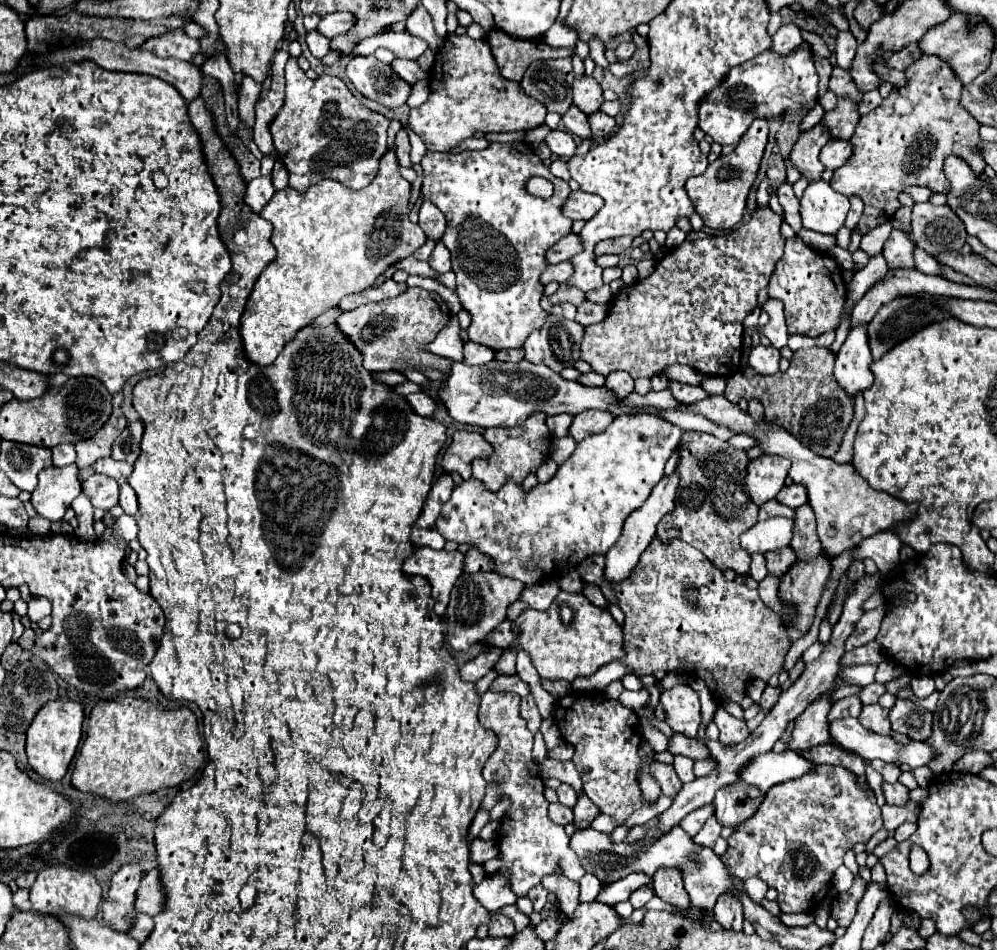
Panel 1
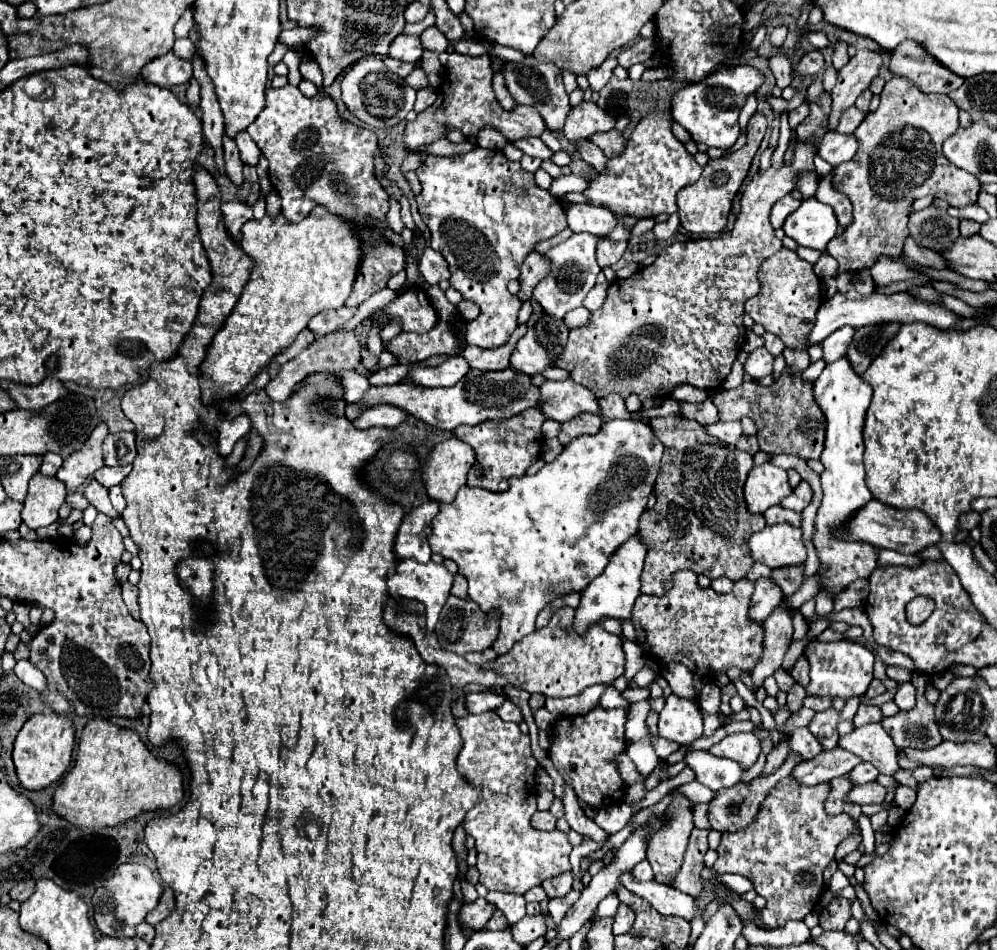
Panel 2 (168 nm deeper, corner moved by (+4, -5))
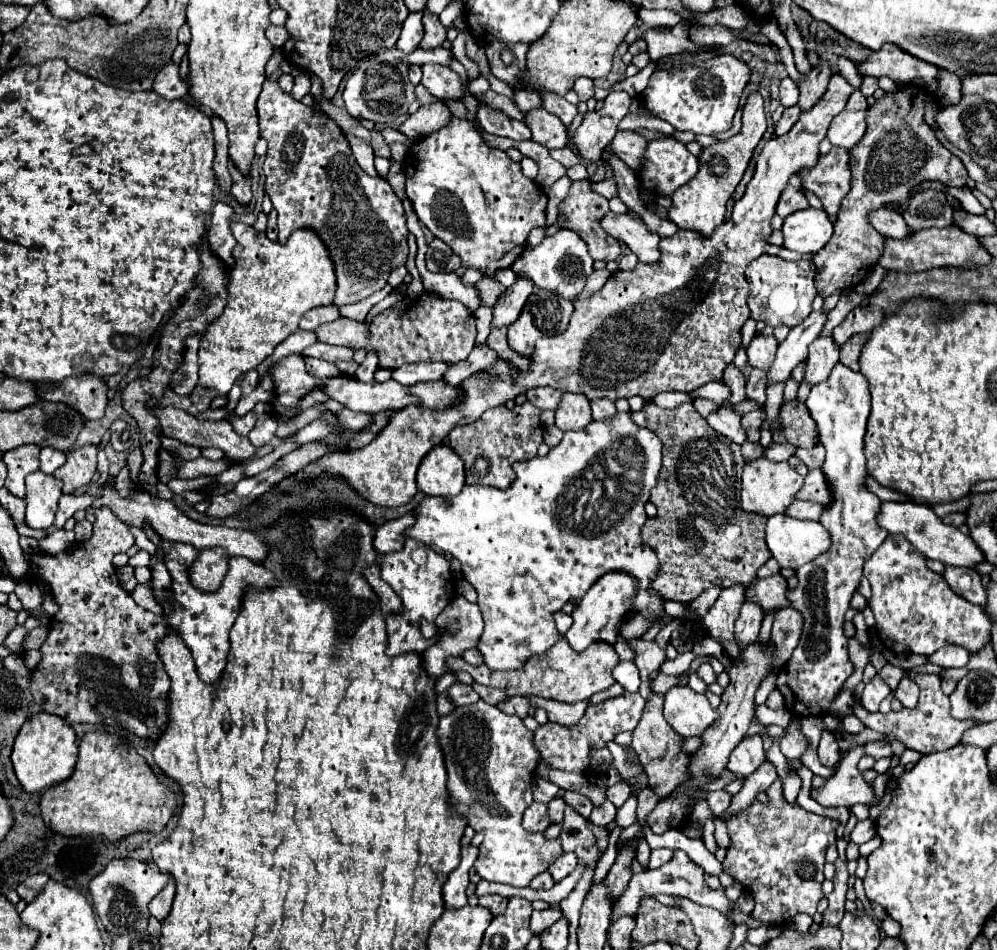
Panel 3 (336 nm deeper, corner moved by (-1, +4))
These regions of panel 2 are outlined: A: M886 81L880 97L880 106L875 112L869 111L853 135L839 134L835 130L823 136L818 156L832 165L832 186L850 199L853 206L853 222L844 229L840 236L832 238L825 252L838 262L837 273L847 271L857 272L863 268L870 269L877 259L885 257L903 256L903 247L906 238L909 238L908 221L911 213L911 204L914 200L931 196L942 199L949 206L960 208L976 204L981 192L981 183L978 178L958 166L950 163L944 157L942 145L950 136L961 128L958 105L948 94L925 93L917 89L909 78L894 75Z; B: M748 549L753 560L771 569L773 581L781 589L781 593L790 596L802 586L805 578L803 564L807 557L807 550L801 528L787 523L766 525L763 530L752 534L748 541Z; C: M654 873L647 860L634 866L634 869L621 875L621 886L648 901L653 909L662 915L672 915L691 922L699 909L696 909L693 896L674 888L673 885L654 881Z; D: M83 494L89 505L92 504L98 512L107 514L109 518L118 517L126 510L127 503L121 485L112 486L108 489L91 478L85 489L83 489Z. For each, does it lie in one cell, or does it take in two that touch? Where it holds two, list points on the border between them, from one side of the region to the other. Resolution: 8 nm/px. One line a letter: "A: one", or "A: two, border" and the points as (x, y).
A: two, border (852, 135), (857, 141), (855, 153), (847, 161), (843, 161), (833, 167)
B: two, border (802, 565), (792, 564), (771, 569)
C: two, border (631, 871), (631, 876), (637, 881), (642, 882), (652, 879)
D: two, border (109, 489), (110, 503), (119, 514)

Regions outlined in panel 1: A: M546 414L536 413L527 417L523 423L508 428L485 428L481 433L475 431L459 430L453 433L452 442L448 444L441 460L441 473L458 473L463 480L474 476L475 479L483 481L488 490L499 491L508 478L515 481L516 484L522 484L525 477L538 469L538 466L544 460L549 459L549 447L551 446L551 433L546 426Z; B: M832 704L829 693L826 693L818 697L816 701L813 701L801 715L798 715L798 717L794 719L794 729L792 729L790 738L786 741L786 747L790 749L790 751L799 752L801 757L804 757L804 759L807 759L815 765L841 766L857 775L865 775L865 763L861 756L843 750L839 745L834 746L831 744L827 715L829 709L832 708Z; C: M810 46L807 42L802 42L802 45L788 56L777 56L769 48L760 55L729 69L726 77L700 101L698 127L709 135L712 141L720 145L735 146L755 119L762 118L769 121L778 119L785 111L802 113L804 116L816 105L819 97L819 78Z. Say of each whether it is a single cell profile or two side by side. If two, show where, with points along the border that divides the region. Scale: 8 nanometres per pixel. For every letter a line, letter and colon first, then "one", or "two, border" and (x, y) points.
A: two, border (481, 433), (492, 448), (492, 452), (471, 462), (472, 475)
B: two, border (830, 743), (823, 742), (799, 752)
C: one

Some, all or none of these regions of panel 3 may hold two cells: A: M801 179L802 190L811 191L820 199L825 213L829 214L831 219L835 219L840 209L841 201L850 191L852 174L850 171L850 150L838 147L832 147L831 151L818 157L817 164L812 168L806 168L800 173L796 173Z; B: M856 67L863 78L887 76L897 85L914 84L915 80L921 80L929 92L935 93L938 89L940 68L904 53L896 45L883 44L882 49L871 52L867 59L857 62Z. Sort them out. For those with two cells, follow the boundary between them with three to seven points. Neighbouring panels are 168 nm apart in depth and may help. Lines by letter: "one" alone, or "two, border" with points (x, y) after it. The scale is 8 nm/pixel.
A: one
B: one

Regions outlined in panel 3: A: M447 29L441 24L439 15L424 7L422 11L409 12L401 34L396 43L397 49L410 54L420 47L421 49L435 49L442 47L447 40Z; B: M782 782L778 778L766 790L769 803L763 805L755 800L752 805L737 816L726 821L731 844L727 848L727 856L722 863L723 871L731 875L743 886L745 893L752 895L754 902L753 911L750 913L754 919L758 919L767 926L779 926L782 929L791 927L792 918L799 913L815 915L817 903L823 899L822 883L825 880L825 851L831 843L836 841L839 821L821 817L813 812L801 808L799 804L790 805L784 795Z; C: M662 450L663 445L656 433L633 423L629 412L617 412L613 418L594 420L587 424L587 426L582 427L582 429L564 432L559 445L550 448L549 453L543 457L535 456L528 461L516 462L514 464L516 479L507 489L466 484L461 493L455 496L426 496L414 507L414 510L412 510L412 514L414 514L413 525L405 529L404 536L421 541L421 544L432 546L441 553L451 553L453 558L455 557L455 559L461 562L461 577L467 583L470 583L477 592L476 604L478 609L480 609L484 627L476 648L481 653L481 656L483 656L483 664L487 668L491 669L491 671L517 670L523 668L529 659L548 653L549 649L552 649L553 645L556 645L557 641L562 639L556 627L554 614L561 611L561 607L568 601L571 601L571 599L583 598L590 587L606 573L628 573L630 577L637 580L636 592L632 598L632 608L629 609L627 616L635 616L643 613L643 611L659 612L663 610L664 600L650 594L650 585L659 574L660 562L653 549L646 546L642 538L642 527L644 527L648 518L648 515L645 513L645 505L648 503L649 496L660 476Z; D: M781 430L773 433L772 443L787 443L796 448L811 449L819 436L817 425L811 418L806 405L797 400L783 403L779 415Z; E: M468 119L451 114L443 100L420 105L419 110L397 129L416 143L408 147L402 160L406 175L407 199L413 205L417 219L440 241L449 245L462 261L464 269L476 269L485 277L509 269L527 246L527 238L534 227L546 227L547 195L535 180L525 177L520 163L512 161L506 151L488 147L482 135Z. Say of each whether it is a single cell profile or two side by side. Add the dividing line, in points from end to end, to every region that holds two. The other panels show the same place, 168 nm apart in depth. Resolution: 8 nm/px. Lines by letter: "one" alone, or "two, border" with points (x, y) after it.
A: two, border (422, 11), (423, 34), (418, 46)
B: one
C: one
D: one
E: two, border (451, 114), (444, 125), (416, 140)

